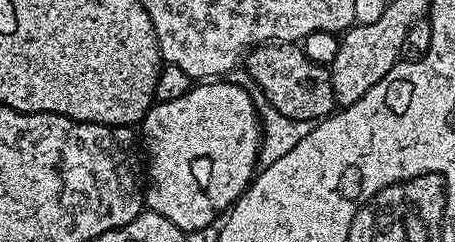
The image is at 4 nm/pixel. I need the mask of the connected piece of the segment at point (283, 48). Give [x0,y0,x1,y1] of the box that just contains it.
[247,42,336,122]

